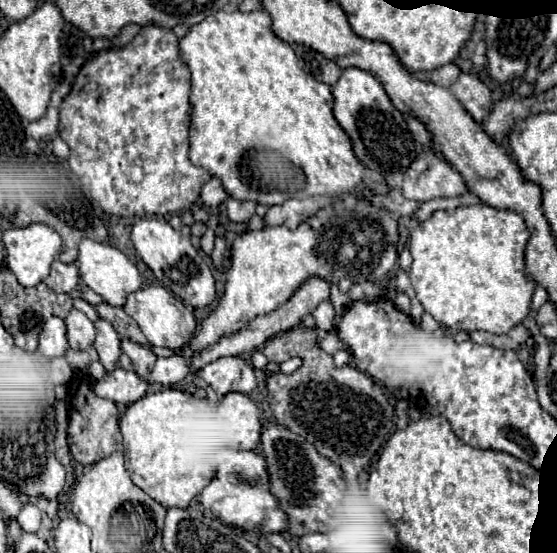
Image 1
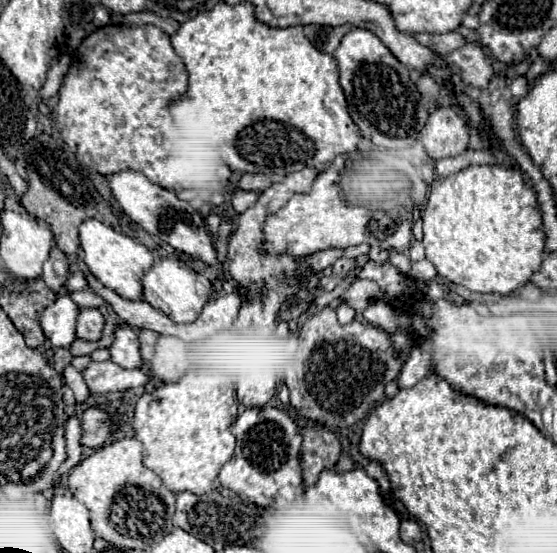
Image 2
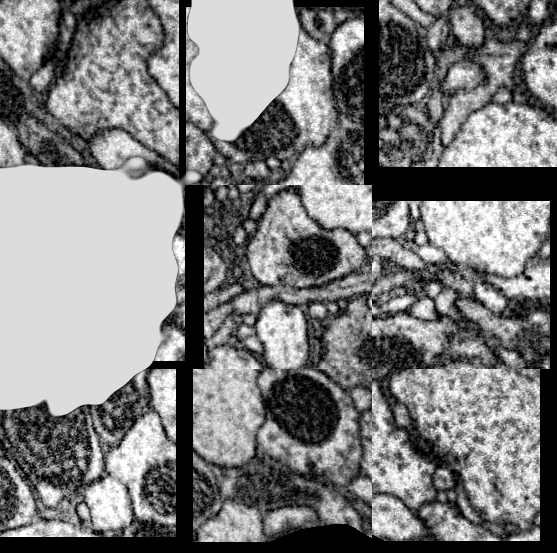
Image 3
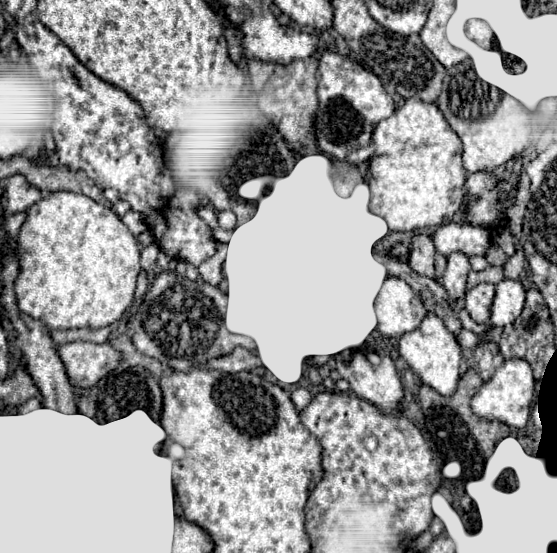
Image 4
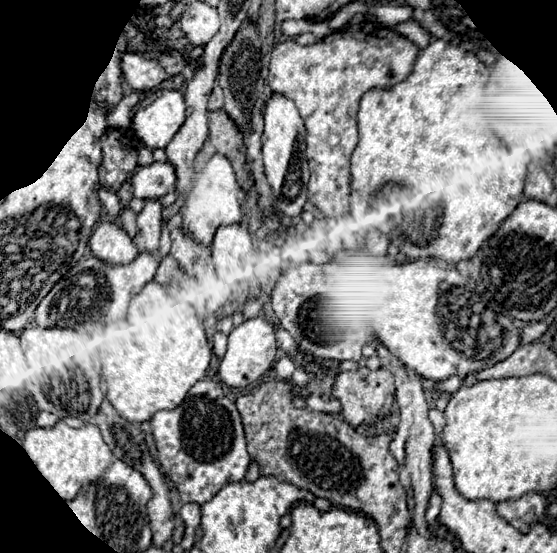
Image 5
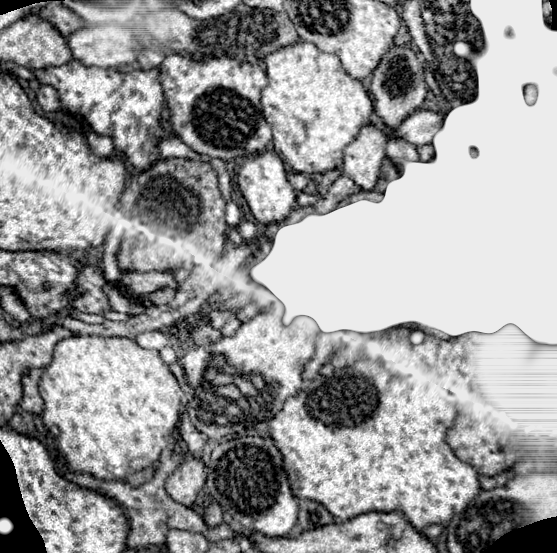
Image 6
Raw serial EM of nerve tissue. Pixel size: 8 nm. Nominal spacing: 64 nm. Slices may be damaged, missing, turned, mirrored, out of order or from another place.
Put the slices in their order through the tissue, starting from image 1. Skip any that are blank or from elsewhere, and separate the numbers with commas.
1, 4, 2, 6, 3, 5

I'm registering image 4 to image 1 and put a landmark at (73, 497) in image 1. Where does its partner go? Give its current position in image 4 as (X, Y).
(529, 142)

